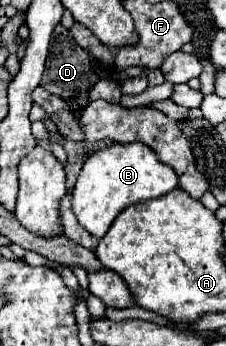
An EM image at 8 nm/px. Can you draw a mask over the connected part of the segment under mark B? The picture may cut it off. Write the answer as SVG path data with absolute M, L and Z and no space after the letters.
M141 142L113 144L109 148L93 152L85 160L73 190L73 212L79 224L89 234L93 234L95 238L103 238L113 220L129 204L137 204L141 200L167 194L175 190L177 184L179 184L177 174L167 164L161 164L157 154L153 154L149 146Z

